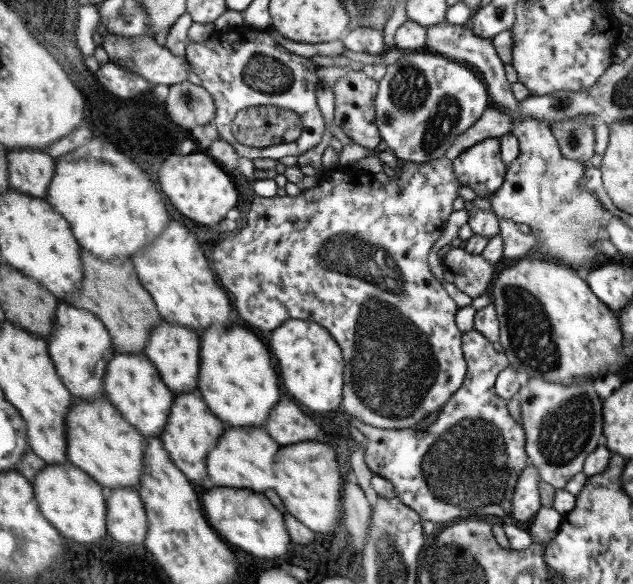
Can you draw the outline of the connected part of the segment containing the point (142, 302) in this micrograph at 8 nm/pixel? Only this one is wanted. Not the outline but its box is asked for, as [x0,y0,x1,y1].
[67,246,163,353]

